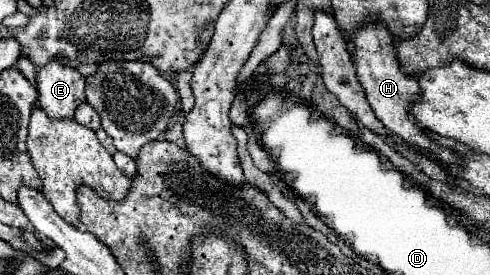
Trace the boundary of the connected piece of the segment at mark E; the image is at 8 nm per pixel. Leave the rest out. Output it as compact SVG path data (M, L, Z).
M59 57L47 61L47 65L37 67L37 91L39 105L49 117L73 117L79 103L83 103L85 77L71 65L63 65Z

